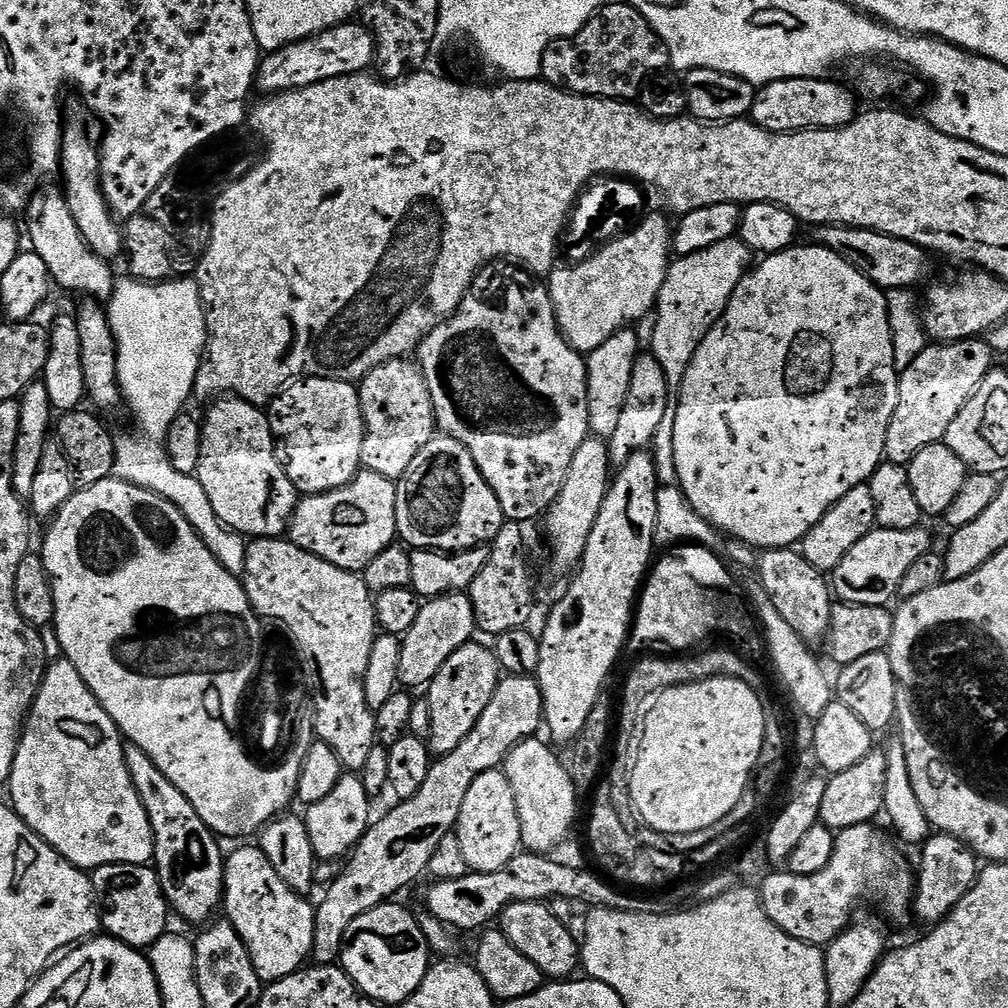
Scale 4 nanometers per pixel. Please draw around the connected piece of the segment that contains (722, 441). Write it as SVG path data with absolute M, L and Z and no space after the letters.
M809 243L809 248L800 248L801 246L793 246L774 252L763 257L764 260L755 265L742 278L742 282L738 282L738 290L734 290L734 294L730 298L730 302L726 306L726 310L722 314L722 318L710 330L710 334L706 334L706 338L702 338L702 342L698 346L698 350L694 354L694 358L690 362L690 366L686 370L686 378L682 378L682 386L678 393L678 399L675 401L674 411L674 456L676 466L676 484L684 493L685 499L688 500L690 506L699 514L706 523L711 524L719 533L725 537L731 538L733 541L741 544L749 544L751 548L757 550L767 550L770 548L790 548L799 545L804 539L804 535L814 527L818 521L828 513L828 511L837 504L846 494L850 494L850 490L854 490L854 486L859 484L867 484L868 480L874 474L874 470L884 460L884 447L886 446L886 430L890 426L890 418L894 418L894 410L898 406L898 386L900 385L900 373L896 370L894 362L894 342L890 334L890 318L888 317L888 297L885 289L878 287L874 282L870 282L870 278L863 276L857 268L850 266L850 262L843 260L838 254L834 254L834 250L829 248L821 248L819 244Z

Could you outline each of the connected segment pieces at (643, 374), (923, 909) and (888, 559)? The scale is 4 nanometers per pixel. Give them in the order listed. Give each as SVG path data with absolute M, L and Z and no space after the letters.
M642 354L634 362L634 374L630 378L630 391L626 394L626 406L622 406L622 415L614 434L607 437L608 458L613 465L624 465L635 452L645 451L662 426L662 418L670 410L670 393L666 382L666 373L658 366L658 358L651 354Z
M943 834L929 835L919 852L920 868L918 864L914 916L915 919L928 924L924 926L935 926L946 919L954 910L954 906L958 906L958 902L962 902L965 894L975 886L982 864L967 844L963 844L958 838Z
M879 526L873 528L870 534L866 534L866 538L862 538L862 542L857 542L852 547L850 554L846 554L846 558L842 558L842 562L838 562L836 569L830 573L830 587L835 599L845 604L862 606L891 605L893 603L891 600L897 599L902 578L906 578L910 566L914 566L914 562L918 562L918 558L922 558L922 554L926 554L933 547L926 528L924 526L910 530L886 530Z

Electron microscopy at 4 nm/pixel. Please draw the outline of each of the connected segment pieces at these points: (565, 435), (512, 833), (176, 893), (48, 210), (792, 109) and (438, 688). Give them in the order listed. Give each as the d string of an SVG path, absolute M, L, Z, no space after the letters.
M493 262L481 268L476 279L472 281L470 294L464 297L464 301L451 318L444 320L434 330L426 333L418 345L419 351L418 363L426 378L430 398L434 402L437 429L445 436L453 436L470 450L482 478L486 478L490 490L494 490L507 519L521 522L536 520L539 516L541 519L552 507L558 494L562 494L562 486L568 477L570 462L574 462L574 454L578 454L578 446L582 446L582 442L590 436L588 407L586 406L588 365L585 357L575 352L566 342L564 335L560 333L560 327L556 325L556 315L547 283L541 282L533 273L512 262Z
M503 771L483 772L474 778L474 786L470 786L470 791L466 793L466 802L462 802L454 833L473 872L502 870L502 866L506 866L506 862L521 851L518 806L514 790L510 788Z
M125 743L124 761L138 790L138 798L142 798L142 806L146 806L146 814L150 818L156 843L156 877L160 879L169 909L192 924L207 925L217 915L216 908L218 912L224 899L226 852L220 849L221 841L208 829L206 822L198 818L198 810L190 806L186 794L182 794L182 790L178 790L178 786L174 786L174 782L170 782L154 762L150 762L150 754L146 754L146 750Z
M59 187L47 188L33 196L23 217L27 243L28 240L32 243L29 244L31 251L36 252L42 262L46 262L46 270L55 287L57 284L68 292L81 292L81 297L99 302L111 300L112 291L116 288L117 273L112 273L112 268L108 265L111 263L90 250L86 238L82 238L82 230L78 230L78 222L74 222L74 214L70 214L68 199L64 197L63 191Z
M782 78L763 85L754 98L754 106L750 113L752 123L771 132L805 132L811 128L845 128L858 115L855 91L835 84L832 78Z
M479 642L462 646L446 658L446 666L442 666L442 670L438 670L438 674L434 674L432 681L426 685L426 699L430 706L430 734L426 743L433 757L450 754L450 750L455 750L458 742L474 730L501 679L502 669L495 651L491 647L483 648Z

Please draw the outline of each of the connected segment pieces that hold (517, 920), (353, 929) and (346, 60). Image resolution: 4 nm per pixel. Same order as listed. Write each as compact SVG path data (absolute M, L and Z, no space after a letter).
M514 902L506 906L506 910L500 915L498 921L499 931L504 932L506 938L510 938L510 942L514 942L514 946L518 946L518 950L522 950L522 954L526 954L526 958L530 958L530 962L534 962L534 966L538 966L538 970L542 970L542 974L552 982L563 982L575 977L581 967L581 941L577 937L576 940L572 937L572 932L568 927L565 921L554 918L551 907L544 902Z
M382 903L352 922L346 931L344 947L338 959L339 967L343 968L345 974L360 987L361 992L366 993L372 1000L379 1000L384 1006L398 1006L403 1000L410 998L410 994L418 990L422 978L426 978L430 967L428 939L426 934L422 934L419 919L415 915L412 917L406 909L399 908L394 903Z
M345 22L327 28L325 32L315 32L310 38L299 40L293 44L282 46L276 52L267 53L260 61L260 69L256 71L255 87L264 94L288 92L291 88L314 86L314 82L326 82L339 76L358 76L367 73L376 62L376 39L374 34L362 22Z

